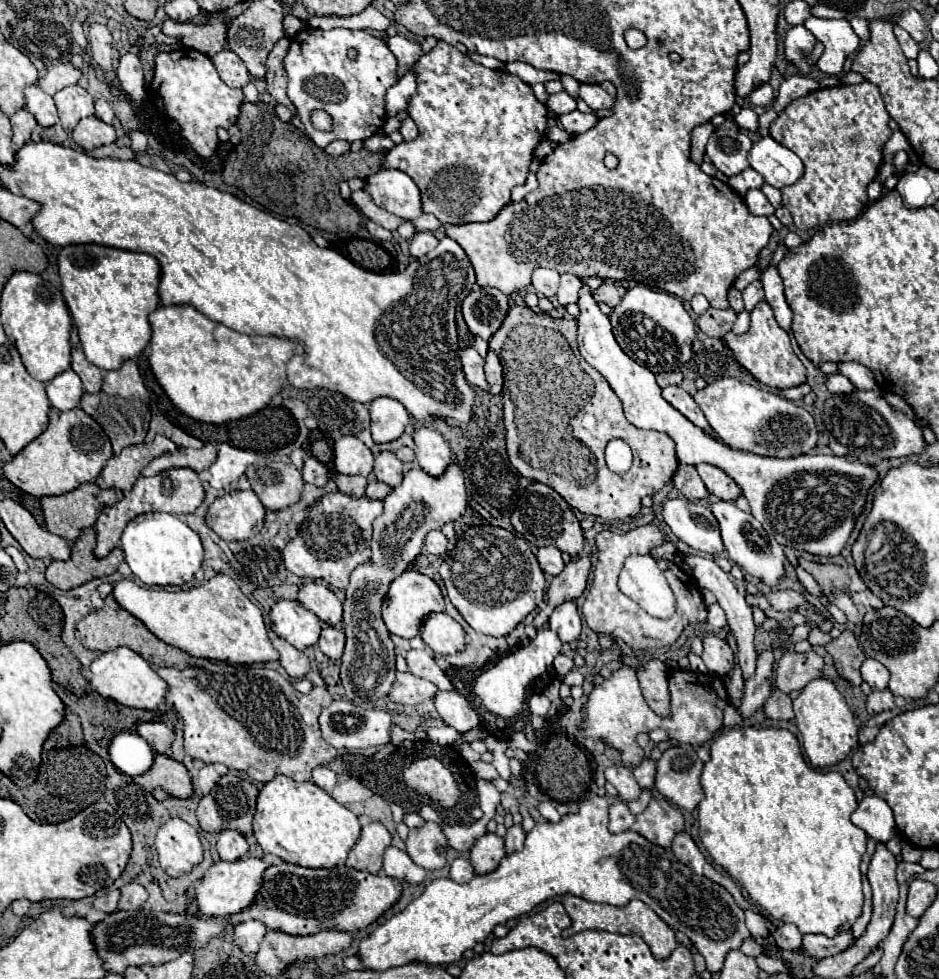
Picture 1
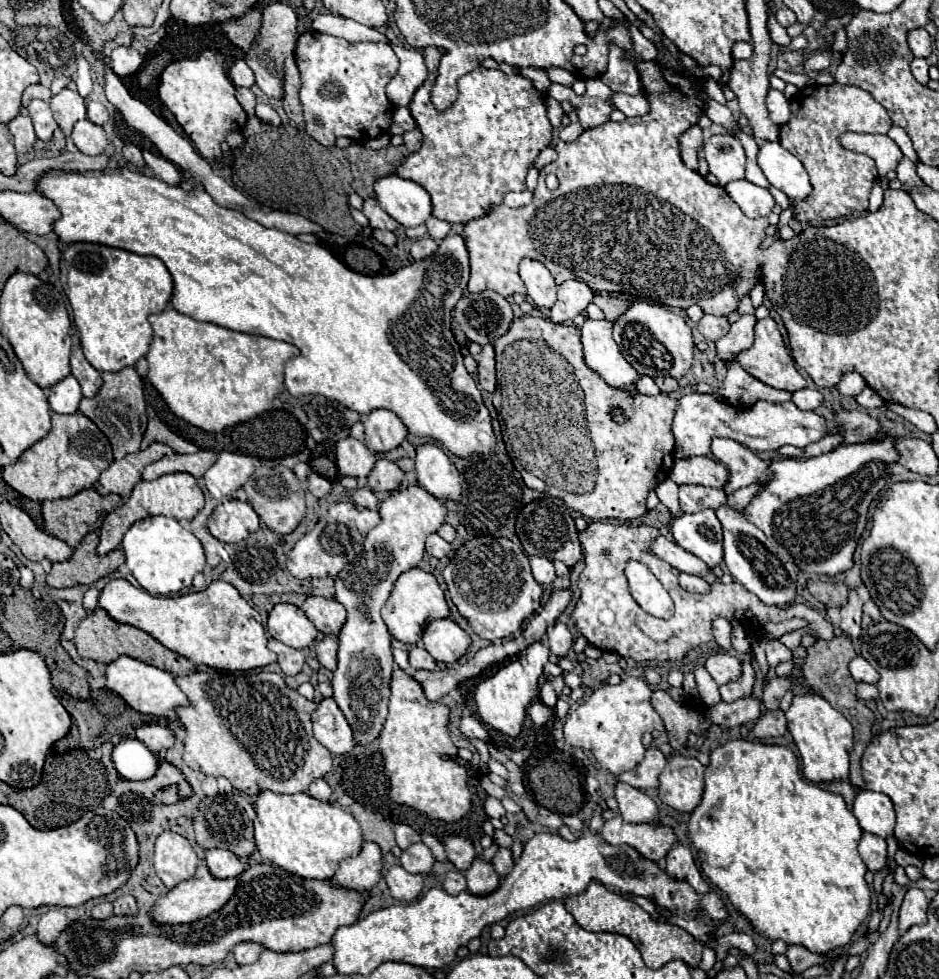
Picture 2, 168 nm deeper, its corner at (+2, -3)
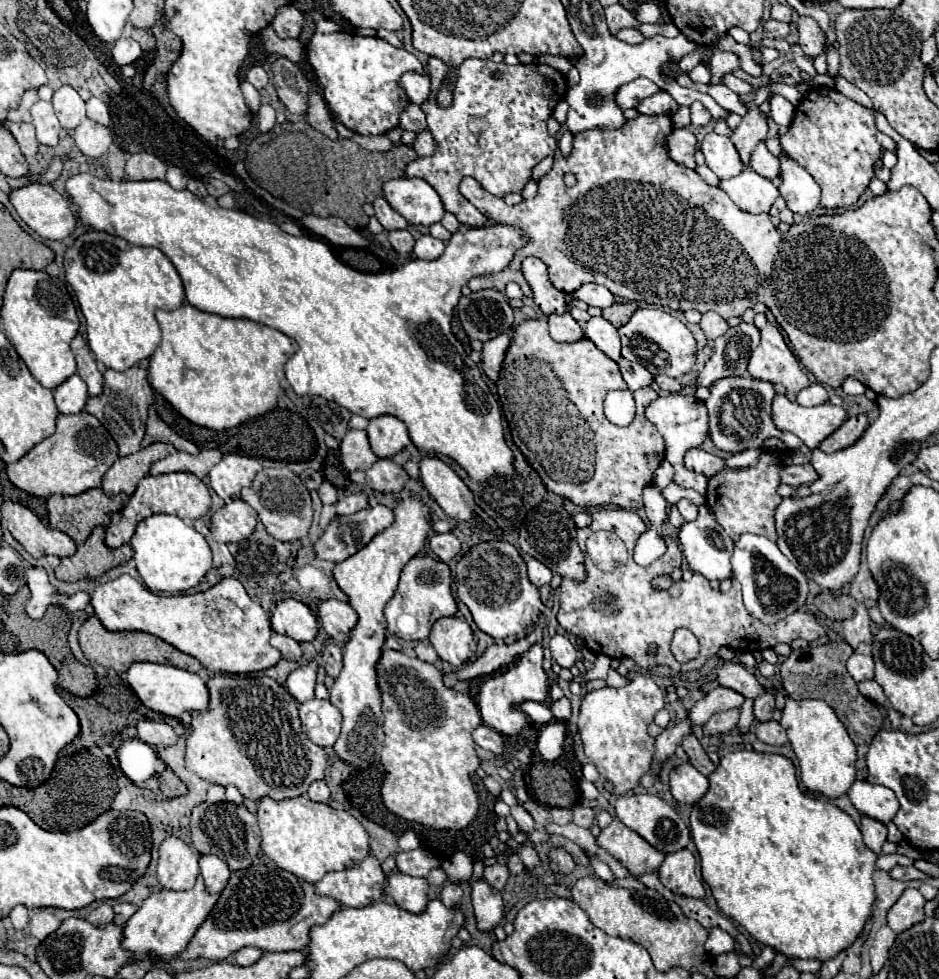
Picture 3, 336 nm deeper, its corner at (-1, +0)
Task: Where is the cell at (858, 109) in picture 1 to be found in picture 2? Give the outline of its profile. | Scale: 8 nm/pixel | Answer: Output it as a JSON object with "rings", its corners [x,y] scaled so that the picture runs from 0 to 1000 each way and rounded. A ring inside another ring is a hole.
{"rings":[[[859,87],[855,91],[851,91],[842,101],[842,122],[840,126],[832,128],[832,138],[830,138],[830,146],[842,154],[859,173],[862,181],[864,181],[864,189],[866,189],[866,197],[847,209],[847,224],[851,226],[859,226],[859,228],[868,228],[874,224],[891,224],[891,222],[902,222],[915,216],[923,213],[923,205],[925,205],[925,195],[928,191],[934,187],[934,171],[930,169],[928,160],[921,160],[919,156],[908,156],[904,152],[900,152],[894,146],[894,138],[900,134],[908,134],[908,136],[945,136],[949,132],[949,122],[942,113],[942,109],[938,105],[934,105],[923,93],[908,89],[908,87]]]}

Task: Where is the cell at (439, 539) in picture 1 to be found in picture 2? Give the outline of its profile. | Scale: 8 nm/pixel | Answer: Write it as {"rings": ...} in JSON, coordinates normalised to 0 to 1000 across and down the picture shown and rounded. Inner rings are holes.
{"rings":[[[461,544],[461,546],[457,546],[457,549],[455,549],[453,563],[455,563],[459,569],[472,571],[472,569],[480,563],[480,557],[478,557],[474,551],[470,551],[465,544]]]}

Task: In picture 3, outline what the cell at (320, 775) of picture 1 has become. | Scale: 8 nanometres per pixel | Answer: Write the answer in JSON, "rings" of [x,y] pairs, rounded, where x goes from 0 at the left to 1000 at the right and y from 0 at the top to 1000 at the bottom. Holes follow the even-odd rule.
{"rings":[[[337,797],[337,799],[332,799],[330,805],[328,805],[328,813],[330,813],[334,819],[349,819],[351,807],[349,807],[349,803],[347,803],[345,797]]]}

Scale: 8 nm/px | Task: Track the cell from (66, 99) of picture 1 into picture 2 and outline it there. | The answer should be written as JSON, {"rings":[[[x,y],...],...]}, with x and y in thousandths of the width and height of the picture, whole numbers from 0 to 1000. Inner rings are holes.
{"rings":[[[69,89],[61,97],[54,99],[54,113],[63,132],[69,138],[76,138],[78,128],[91,122],[93,111],[91,111],[91,101],[82,93],[76,93]]]}

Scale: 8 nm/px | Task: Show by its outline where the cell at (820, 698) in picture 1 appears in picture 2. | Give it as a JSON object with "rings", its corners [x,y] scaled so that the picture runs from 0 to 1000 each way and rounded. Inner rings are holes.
{"rings":[[[857,708],[845,712],[838,732],[838,745],[849,761],[855,779],[855,794],[864,800],[883,798],[904,798],[904,769],[908,767],[908,743],[906,739],[889,726],[876,712],[868,708]]]}

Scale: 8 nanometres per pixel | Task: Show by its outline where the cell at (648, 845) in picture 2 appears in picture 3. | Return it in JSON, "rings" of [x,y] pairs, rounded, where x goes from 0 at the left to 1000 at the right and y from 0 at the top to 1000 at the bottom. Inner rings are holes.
{"rings":[[[654,836],[637,854],[637,862],[658,876],[675,895],[694,891],[707,880],[707,870],[692,864],[679,850]]]}

